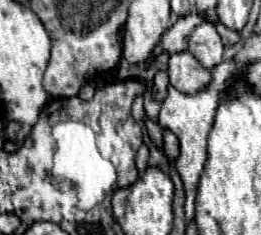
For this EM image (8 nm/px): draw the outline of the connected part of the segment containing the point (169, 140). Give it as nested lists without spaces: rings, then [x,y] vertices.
[[[164,131],[164,153],[166,153],[166,157],[170,157],[170,159],[174,159],[174,157],[178,157],[178,153],[180,153],[180,143],[178,143],[178,137],[172,133],[172,131]]]

